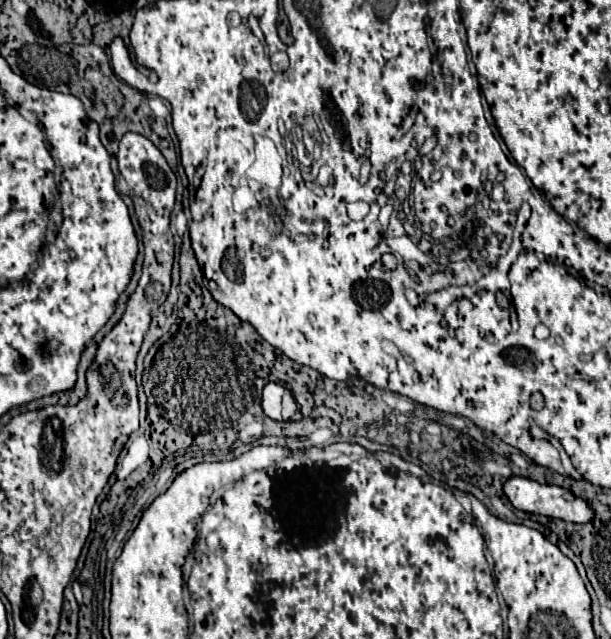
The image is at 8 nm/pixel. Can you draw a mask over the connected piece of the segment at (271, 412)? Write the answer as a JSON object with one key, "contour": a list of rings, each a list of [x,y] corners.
{"contour":[[[271,382],[263,388],[263,410],[269,418],[283,422],[283,398],[285,396],[291,396],[291,394],[281,384]]]}

